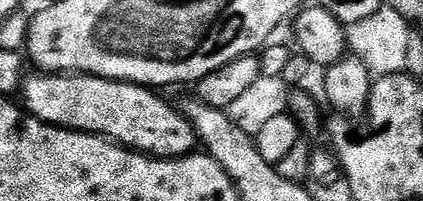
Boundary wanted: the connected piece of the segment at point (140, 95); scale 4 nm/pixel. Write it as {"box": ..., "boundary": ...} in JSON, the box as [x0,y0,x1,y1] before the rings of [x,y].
{"box":[20,72,196,158],"boundary":[[[34,72],[25,79],[20,94],[21,97],[26,97],[26,102],[24,101],[25,109],[29,111],[33,117],[39,118],[41,122],[46,122],[50,126],[62,126],[65,130],[81,130],[83,134],[96,134],[104,138],[109,138],[111,142],[125,146],[127,150],[137,150],[140,154],[148,154],[156,158],[184,158],[187,154],[191,153],[196,146],[194,123],[188,121],[188,119],[183,116],[181,109],[174,107],[173,110],[173,108],[158,95],[161,93],[144,86],[135,86],[133,82],[113,82],[107,78],[97,78],[91,74],[44,74]]]}

